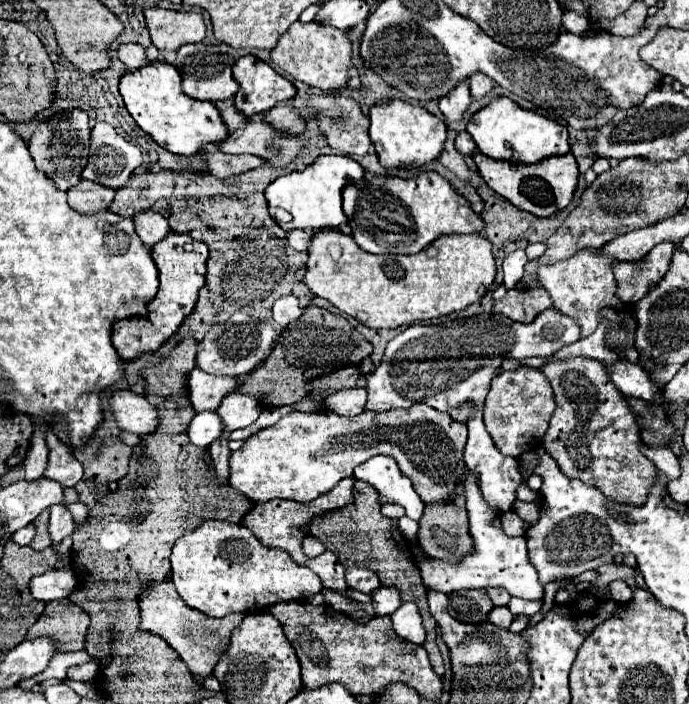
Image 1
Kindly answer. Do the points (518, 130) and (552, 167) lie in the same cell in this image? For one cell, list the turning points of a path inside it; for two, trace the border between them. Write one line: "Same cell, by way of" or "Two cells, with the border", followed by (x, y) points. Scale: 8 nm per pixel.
Two cells, with the border (515, 163), (526, 165), (539, 164), (539, 162), (542, 162), (547, 158), (552, 158), (553, 156), (566, 156), (568, 153), (570, 153)

